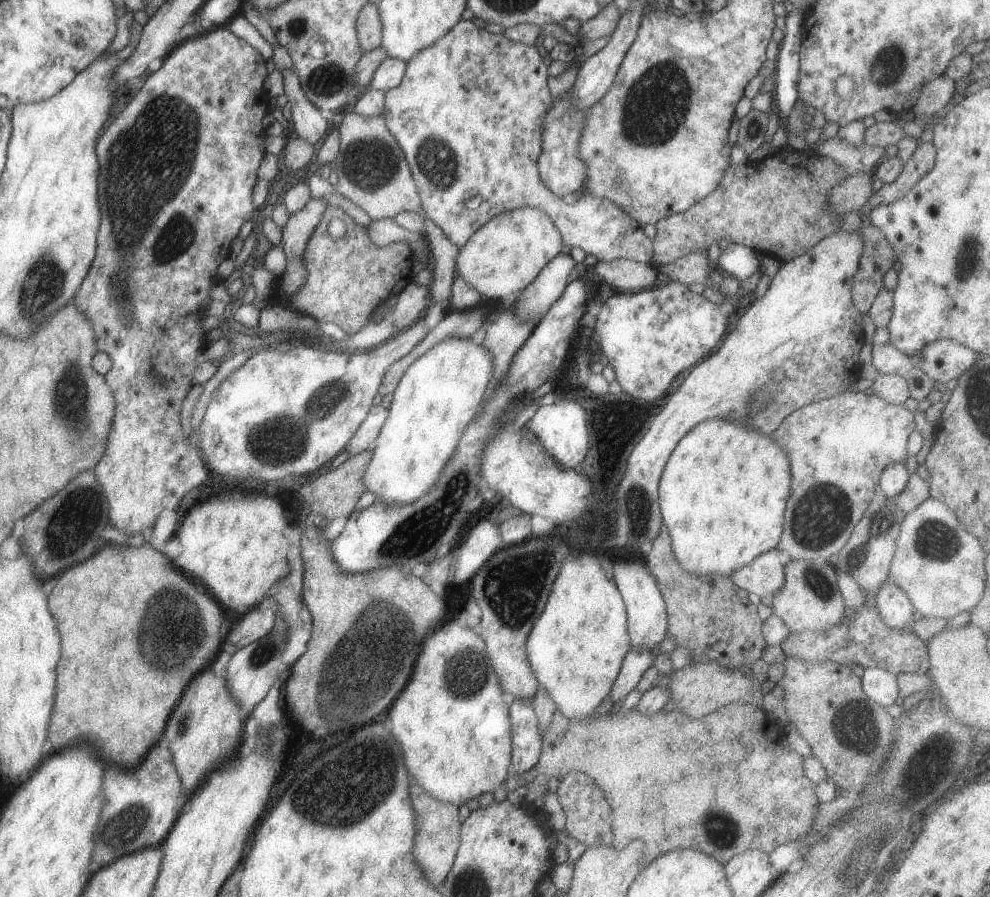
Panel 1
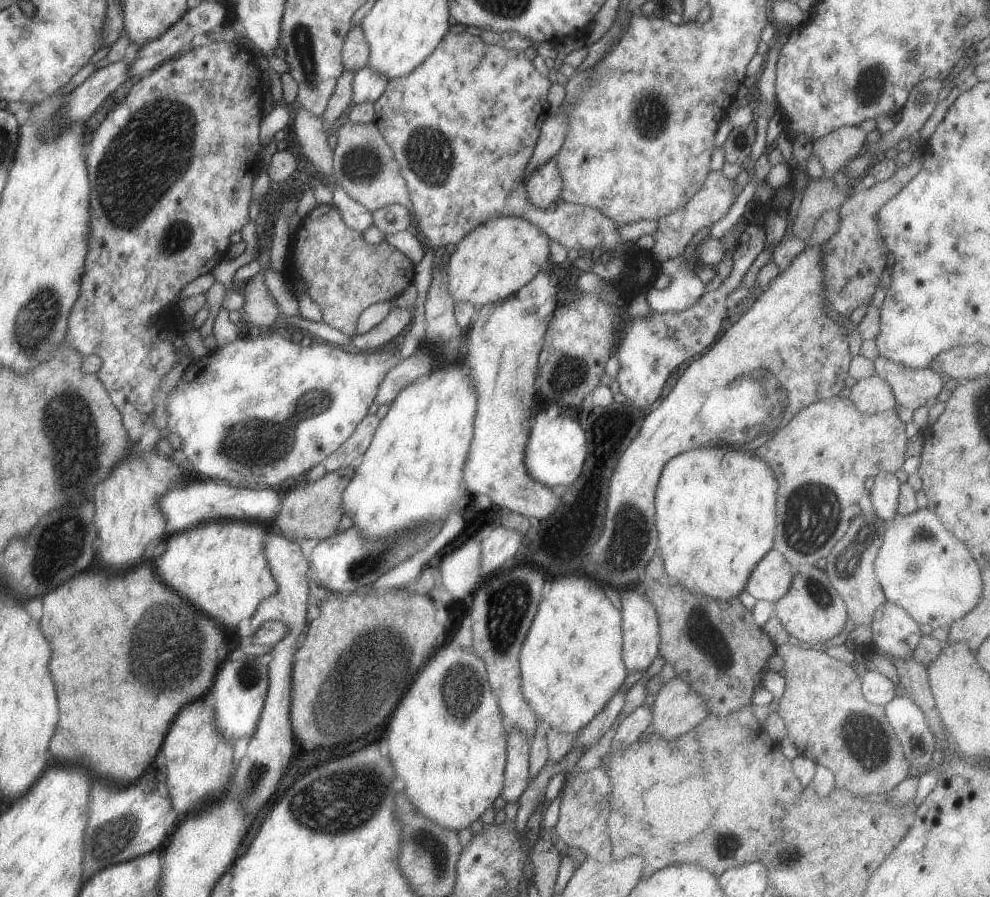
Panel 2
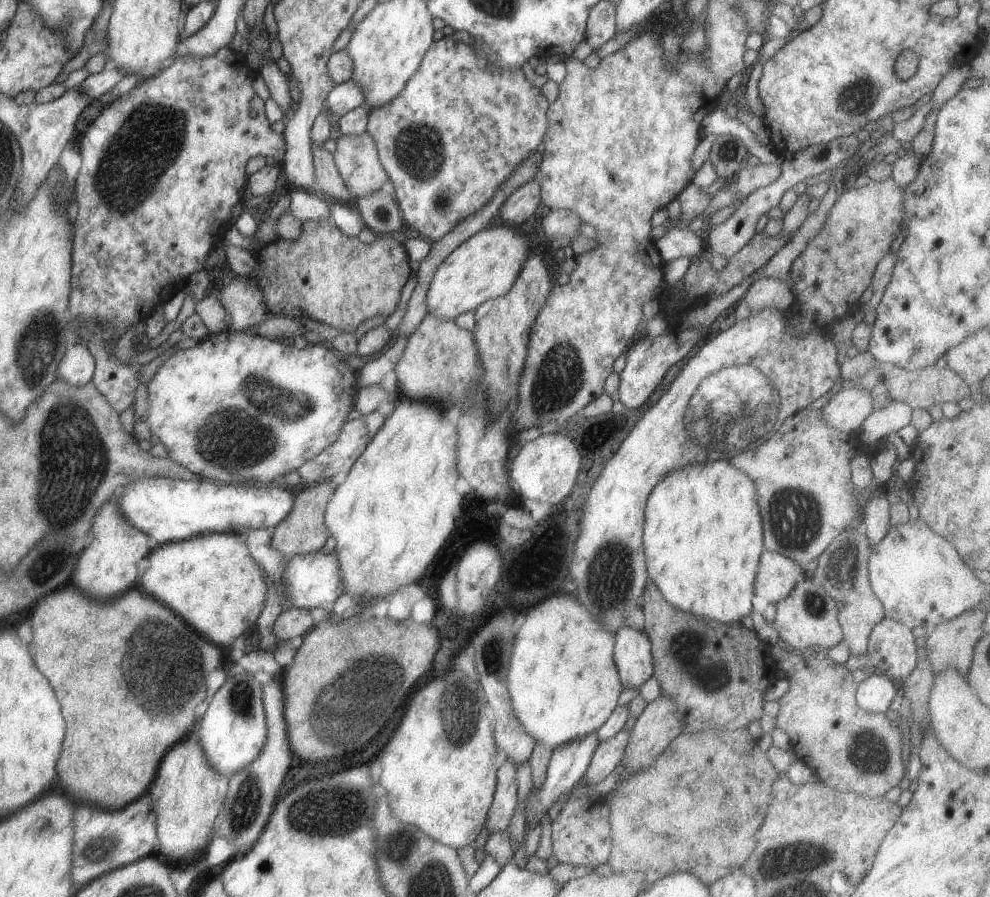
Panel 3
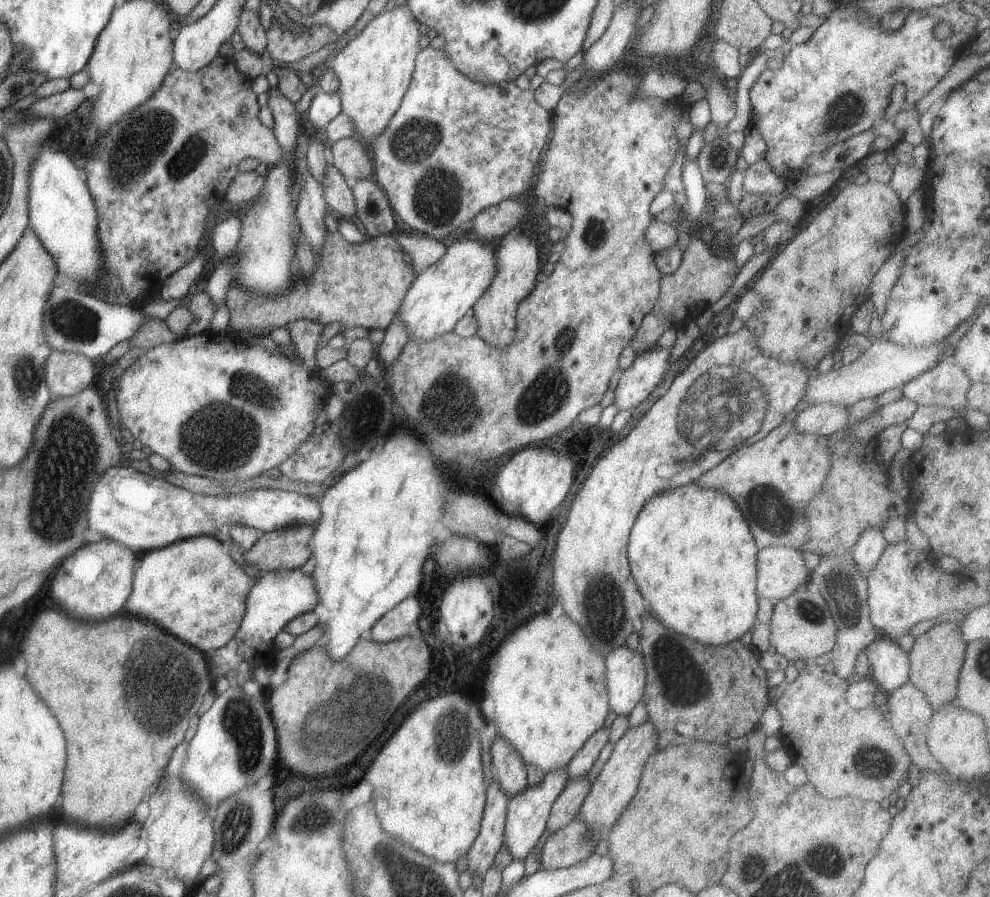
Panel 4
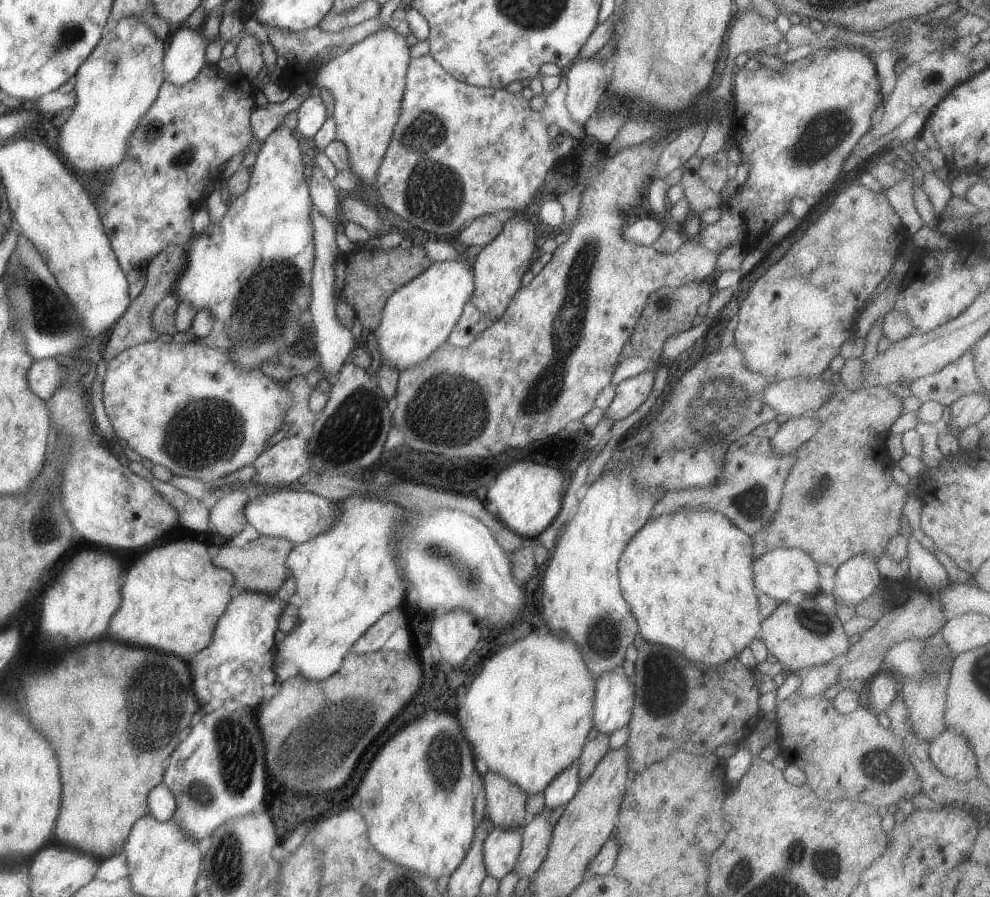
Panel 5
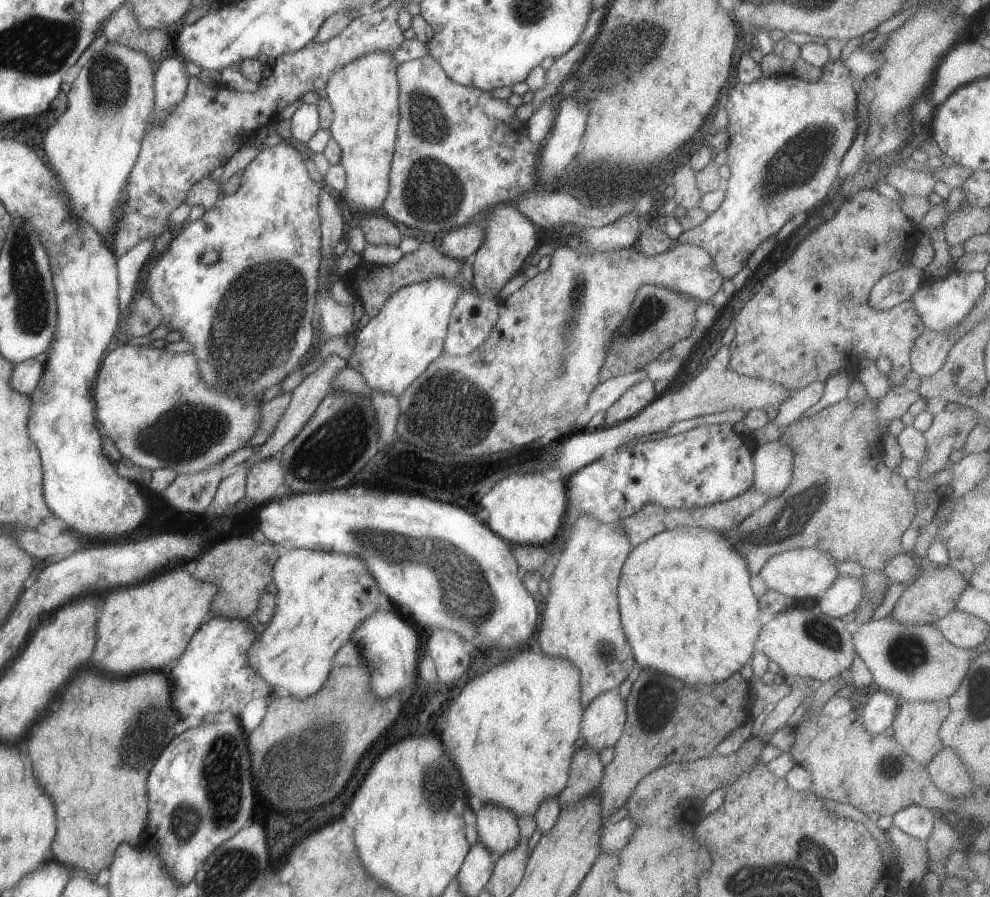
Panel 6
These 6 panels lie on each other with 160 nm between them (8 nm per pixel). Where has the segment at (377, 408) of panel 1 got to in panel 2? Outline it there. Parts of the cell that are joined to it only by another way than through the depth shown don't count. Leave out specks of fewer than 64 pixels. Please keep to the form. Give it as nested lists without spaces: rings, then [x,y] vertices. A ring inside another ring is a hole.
[[[366,415],[352,436],[336,452],[326,458],[324,466],[327,472],[354,466],[370,446],[380,421],[377,415]]]

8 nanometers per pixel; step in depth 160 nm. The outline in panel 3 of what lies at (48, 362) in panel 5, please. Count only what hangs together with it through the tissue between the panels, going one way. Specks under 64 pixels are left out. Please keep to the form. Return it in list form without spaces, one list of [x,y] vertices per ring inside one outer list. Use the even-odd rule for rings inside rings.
[[[80,342],[68,345],[58,367],[59,376],[72,385],[84,386],[93,380],[95,358]]]

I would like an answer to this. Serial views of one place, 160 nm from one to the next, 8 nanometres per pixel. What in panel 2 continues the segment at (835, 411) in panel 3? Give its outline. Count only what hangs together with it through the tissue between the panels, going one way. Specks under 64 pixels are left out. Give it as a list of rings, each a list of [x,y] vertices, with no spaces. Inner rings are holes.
[[[877,374],[854,384],[849,399],[865,415],[883,413],[898,405],[892,387]]]

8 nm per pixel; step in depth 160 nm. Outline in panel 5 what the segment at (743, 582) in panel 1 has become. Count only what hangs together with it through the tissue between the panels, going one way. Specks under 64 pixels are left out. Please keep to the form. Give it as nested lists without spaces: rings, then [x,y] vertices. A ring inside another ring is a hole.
[[[777,548],[768,551],[753,559],[753,575],[755,587],[761,594],[766,594],[774,598],[778,603],[782,603],[792,593],[804,592],[806,596],[822,593],[820,587],[820,574],[816,564],[809,554],[799,548]]]

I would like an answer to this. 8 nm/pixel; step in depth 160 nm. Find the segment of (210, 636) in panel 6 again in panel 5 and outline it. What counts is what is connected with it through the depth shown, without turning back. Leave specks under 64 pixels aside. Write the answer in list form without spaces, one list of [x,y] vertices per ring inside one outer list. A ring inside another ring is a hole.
[[[239,591],[215,627],[213,643],[187,662],[191,668],[193,691],[203,706],[212,698],[236,698],[238,694],[275,682],[275,636],[283,609],[291,609],[293,603],[282,591],[274,597],[268,593]]]

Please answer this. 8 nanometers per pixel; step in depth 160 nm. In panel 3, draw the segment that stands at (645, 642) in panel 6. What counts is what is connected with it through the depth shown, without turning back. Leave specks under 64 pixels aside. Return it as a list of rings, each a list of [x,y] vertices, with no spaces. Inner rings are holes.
[[[729,458],[674,469],[662,477],[649,494],[643,545],[649,579],[670,604],[684,612],[712,618],[722,624],[740,622],[752,610],[759,558],[765,550],[761,508],[758,508],[754,479],[736,468]]]

